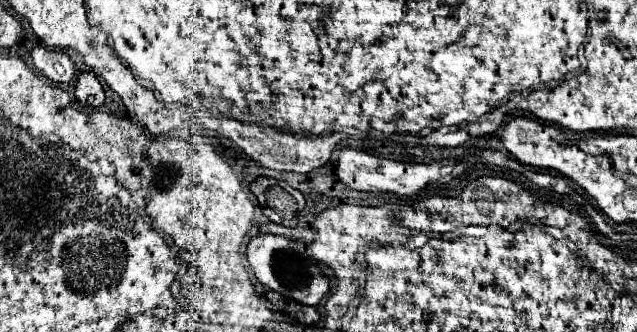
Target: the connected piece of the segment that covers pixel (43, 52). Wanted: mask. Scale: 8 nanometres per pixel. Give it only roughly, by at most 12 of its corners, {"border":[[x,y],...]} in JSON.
{"border":[[36,46],[34,66],[52,82],[70,82],[74,62],[68,54]]}

